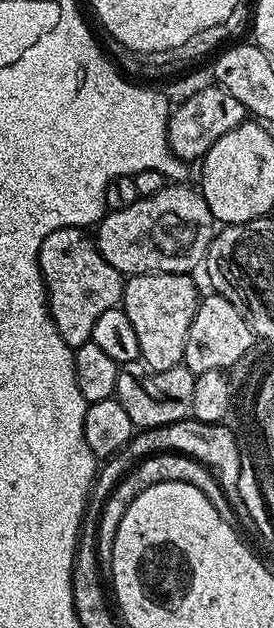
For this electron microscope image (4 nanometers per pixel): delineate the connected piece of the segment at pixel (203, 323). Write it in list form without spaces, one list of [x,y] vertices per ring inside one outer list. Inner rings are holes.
[[[217,294],[209,295],[203,295],[199,299],[192,326],[188,326],[188,338],[184,342],[182,364],[195,374],[204,370],[230,370],[256,341],[248,322],[244,322],[240,310],[236,310],[236,306],[228,302],[228,298]]]

